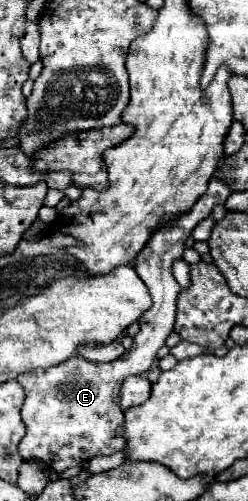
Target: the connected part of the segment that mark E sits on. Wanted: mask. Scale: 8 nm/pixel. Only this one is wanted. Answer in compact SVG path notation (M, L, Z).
M212 177L208 191L196 201L196 205L168 227L156 231L138 255L136 273L152 295L152 307L138 319L140 333L134 337L130 353L124 353L110 363L92 363L84 361L82 357L74 357L50 369L36 369L18 377L26 391L22 407L26 435L18 443L18 453L22 459L38 459L46 463L50 471L62 473L64 469L88 461L90 457L114 455L124 449L126 441L116 437L116 429L124 423L124 413L120 409L120 387L130 375L146 373L154 365L158 349L174 329L180 285L172 275L172 263L182 257L184 241L192 235L194 227L212 213L214 205L224 205L230 193L232 191L224 181Z

